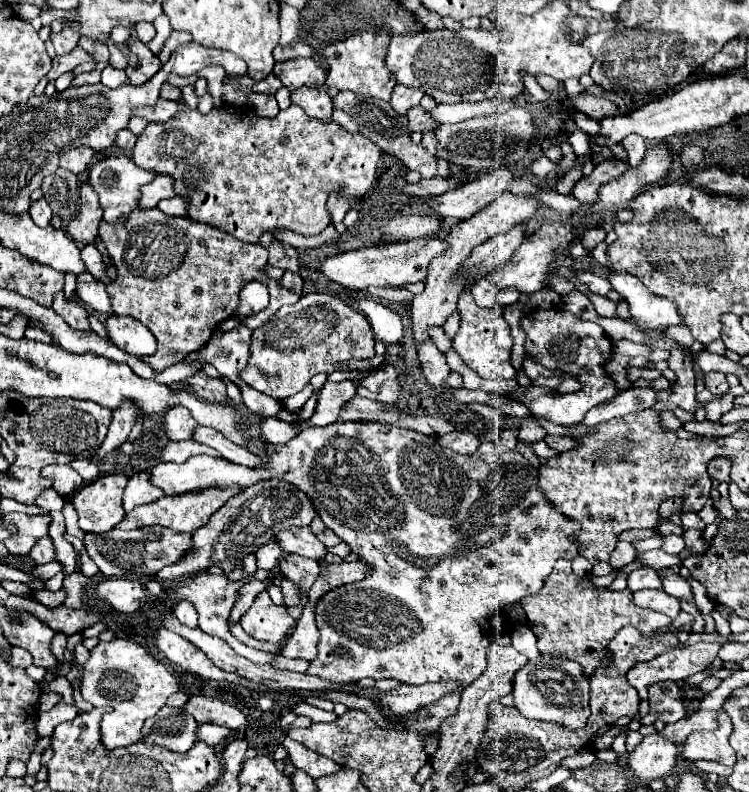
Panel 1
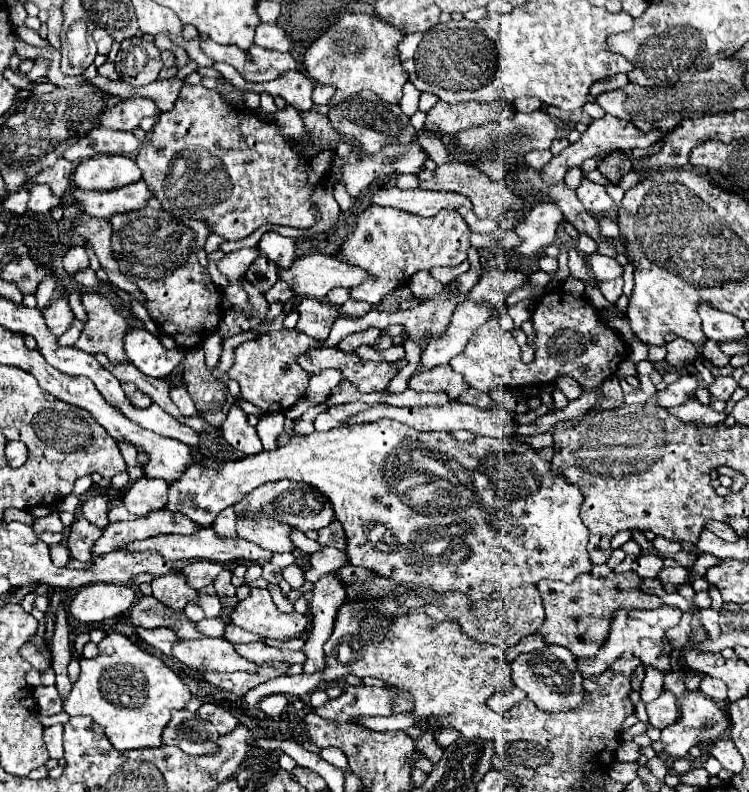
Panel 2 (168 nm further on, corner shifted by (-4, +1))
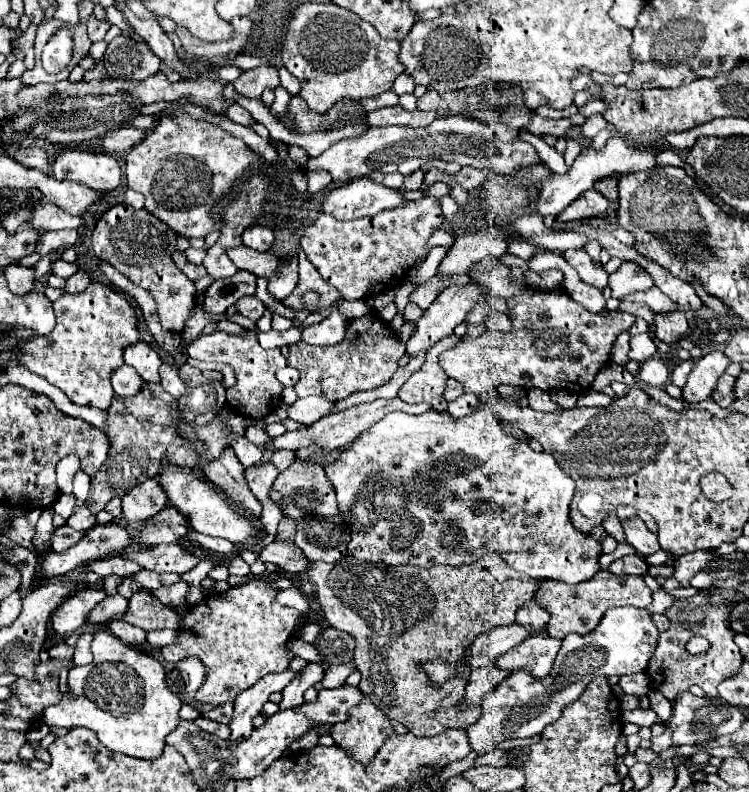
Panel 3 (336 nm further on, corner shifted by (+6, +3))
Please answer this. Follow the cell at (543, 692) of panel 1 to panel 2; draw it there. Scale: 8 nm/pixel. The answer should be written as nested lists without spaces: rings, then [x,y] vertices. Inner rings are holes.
[[[547,644],[543,650],[521,654],[511,662],[511,680],[517,688],[527,692],[527,698],[543,712],[563,712],[585,704],[583,680],[577,672],[577,662],[569,650],[557,644]]]

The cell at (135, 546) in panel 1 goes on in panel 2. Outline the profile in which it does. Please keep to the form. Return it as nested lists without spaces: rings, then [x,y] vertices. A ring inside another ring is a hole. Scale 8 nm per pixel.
[[[205,526],[201,528],[197,534],[193,536],[181,536],[181,534],[159,534],[147,540],[139,540],[139,542],[131,542],[127,546],[127,550],[139,552],[139,550],[157,550],[161,552],[163,558],[171,560],[171,562],[189,562],[189,560],[207,560],[207,562],[235,562],[235,560],[245,560],[245,562],[267,562],[273,554],[269,554],[269,550],[261,550],[257,544],[241,540],[241,538],[221,538],[213,526]]]

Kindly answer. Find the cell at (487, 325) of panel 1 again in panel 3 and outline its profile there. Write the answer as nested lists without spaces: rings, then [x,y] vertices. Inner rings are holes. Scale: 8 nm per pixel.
[[[485,256],[479,264],[471,266],[467,274],[475,282],[483,284],[491,296],[501,296],[507,302],[513,302],[509,304],[509,314],[513,318],[513,330],[509,334],[487,330],[477,338],[463,336],[453,348],[439,356],[439,364],[445,374],[461,382],[465,392],[473,392],[477,396],[491,388],[499,388],[501,384],[521,386],[525,390],[557,388],[581,394],[591,388],[593,376],[609,362],[615,338],[635,320],[631,314],[619,310],[611,312],[609,318],[591,314],[565,290],[533,290],[529,286],[517,288],[509,282],[509,278],[503,278],[503,274],[509,274],[509,268],[493,256]],[[543,346],[545,352],[541,350]],[[551,346],[561,348],[551,350]]]

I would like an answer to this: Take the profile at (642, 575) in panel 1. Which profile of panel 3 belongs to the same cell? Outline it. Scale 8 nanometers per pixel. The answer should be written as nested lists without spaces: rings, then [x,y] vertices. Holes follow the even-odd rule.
[[[707,550],[689,552],[685,556],[679,556],[679,558],[673,560],[673,574],[671,574],[671,578],[681,582],[683,586],[687,586],[689,580],[695,576],[695,572],[699,572],[701,568],[709,568],[711,560],[715,560],[715,556],[711,556]]]

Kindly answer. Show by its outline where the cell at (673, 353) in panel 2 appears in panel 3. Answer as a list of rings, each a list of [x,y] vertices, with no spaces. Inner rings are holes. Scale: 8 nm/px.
[[[683,310],[667,312],[667,314],[655,314],[655,336],[657,340],[665,344],[675,344],[689,328],[687,320],[691,314],[685,314]]]

